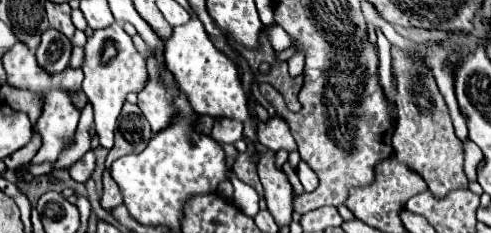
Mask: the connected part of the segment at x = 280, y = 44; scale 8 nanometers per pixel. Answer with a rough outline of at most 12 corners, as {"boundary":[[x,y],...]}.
{"boundary":[[277,24],[265,28],[275,51],[295,45],[291,35]]}

